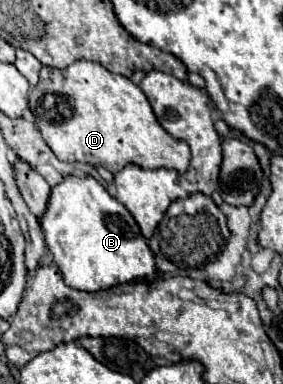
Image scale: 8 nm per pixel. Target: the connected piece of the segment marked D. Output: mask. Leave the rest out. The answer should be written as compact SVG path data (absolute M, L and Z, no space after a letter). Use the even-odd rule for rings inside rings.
M74 61L66 69L52 69L42 67L40 69L40 81L36 87L32 87L30 93L30 111L38 119L38 127L42 133L42 139L52 149L52 153L60 161L80 161L88 165L102 165L112 173L118 173L124 165L134 163L146 169L176 169L184 173L190 163L190 149L186 143L172 139L156 121L152 107L146 99L146 95L140 91L138 85L134 85L128 77L114 75L102 65L94 61Z

